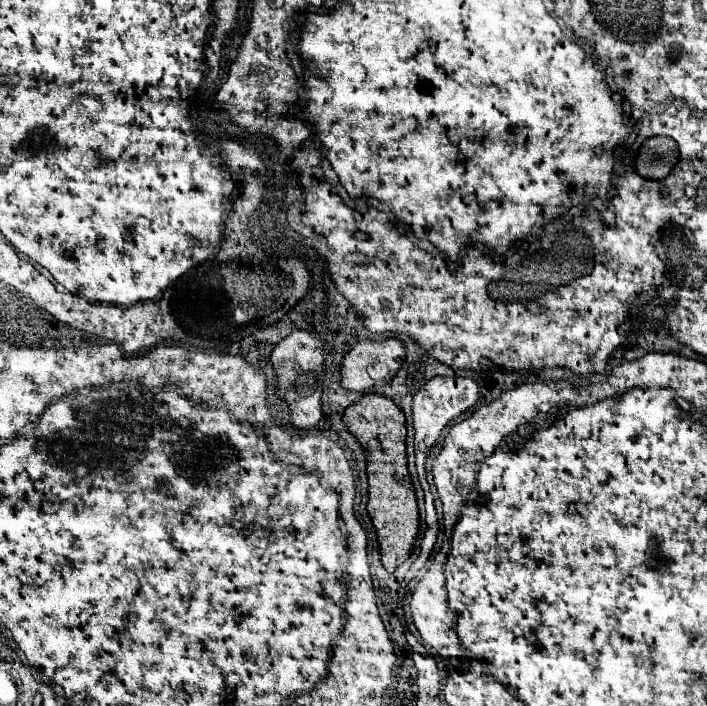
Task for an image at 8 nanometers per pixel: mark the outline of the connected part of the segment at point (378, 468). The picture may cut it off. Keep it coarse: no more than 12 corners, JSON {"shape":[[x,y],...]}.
{"shape":[[364,394],[344,424],[366,448],[368,514],[394,572],[418,536],[406,420]]}

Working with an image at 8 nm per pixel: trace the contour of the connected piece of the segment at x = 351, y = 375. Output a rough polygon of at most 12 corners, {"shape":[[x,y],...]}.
{"shape":[[400,338],[360,340],[342,360],[354,392],[390,382],[406,358]]}

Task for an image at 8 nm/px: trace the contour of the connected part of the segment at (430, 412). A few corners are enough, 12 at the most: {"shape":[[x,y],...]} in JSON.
{"shape":[[436,376],[414,394],[416,444],[480,400],[474,378]]}

